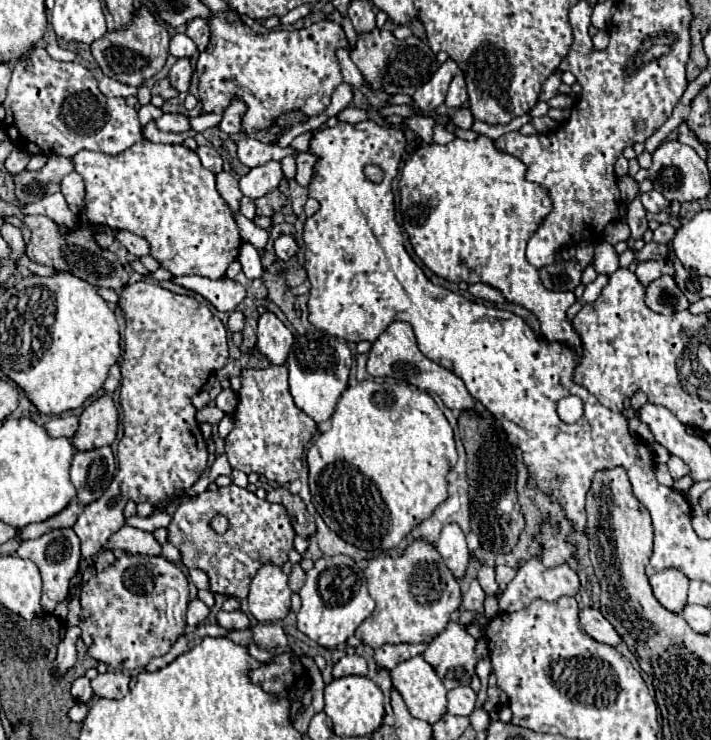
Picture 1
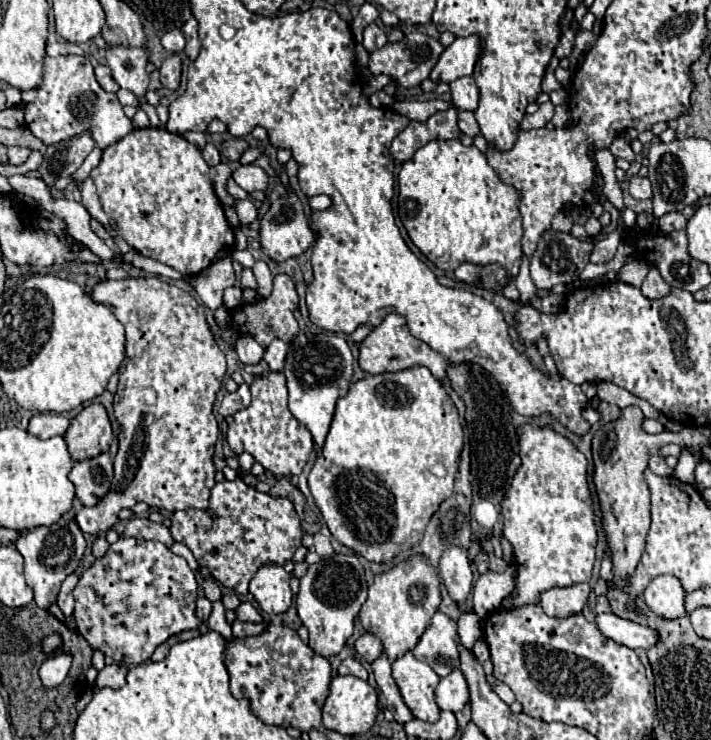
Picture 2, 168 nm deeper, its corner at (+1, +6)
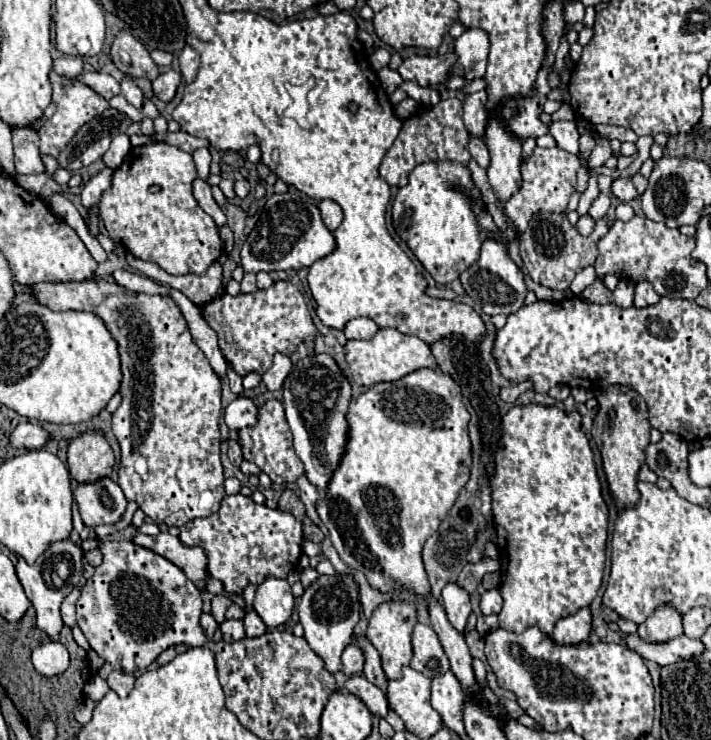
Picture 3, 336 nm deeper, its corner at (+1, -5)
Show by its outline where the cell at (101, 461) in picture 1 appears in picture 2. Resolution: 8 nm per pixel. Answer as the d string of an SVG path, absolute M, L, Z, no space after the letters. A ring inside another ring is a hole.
M100 454L96 458L76 462L68 478L76 486L76 496L82 506L94 506L110 490L110 480L114 478L112 458L108 454Z

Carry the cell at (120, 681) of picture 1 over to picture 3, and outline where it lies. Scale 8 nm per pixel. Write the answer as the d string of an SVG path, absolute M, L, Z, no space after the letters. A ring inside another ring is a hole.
M112 671L108 675L108 687L118 695L118 697L126 697L130 693L130 689L134 687L134 675L124 673L124 671Z

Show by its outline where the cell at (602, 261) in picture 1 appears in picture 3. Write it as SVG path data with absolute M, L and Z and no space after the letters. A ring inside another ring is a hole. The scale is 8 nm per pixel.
M588 265L588 267L584 267L584 269L574 277L574 281L572 281L572 285L570 285L570 291L572 291L574 295L580 295L580 293L582 293L586 287L590 287L596 279L598 279L598 275L596 275L594 265Z

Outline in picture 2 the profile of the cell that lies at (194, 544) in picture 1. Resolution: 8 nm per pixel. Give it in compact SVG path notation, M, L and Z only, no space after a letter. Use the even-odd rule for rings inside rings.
M238 478L234 482L218 482L212 488L210 504L208 510L174 512L170 532L176 542L192 550L198 564L206 566L214 580L238 594L248 592L248 582L260 566L284 566L302 544L300 520L288 498L272 498Z

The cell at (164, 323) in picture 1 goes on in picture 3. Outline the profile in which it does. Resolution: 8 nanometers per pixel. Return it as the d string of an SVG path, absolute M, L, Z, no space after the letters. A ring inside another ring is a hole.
M70 281L70 283L38 283L32 287L34 289L34 297L48 305L52 311L68 311L68 309L76 309L76 311L90 311L90 313L96 313L98 317L104 319L106 327L110 329L110 333L114 335L114 339L118 341L120 345L120 357L122 357L122 373L124 373L124 379L122 379L122 385L120 385L120 395L122 395L122 403L120 407L116 409L116 413L112 415L112 431L120 443L120 449L122 449L122 459L120 459L120 469L118 469L118 485L122 487L124 491L124 497L128 501L134 501L138 503L138 507L158 525L168 525L168 527L182 527L184 523L192 521L192 519L198 519L198 517L208 517L218 511L220 507L220 501L222 497L226 495L224 493L224 475L222 475L222 463L220 463L220 429L218 429L218 421L220 421L220 415L222 415L222 387L220 387L220 377L216 375L216 371L210 367L206 355L202 353L202 349L194 343L190 331L188 331L188 323L186 319L182 317L178 305L174 303L174 299L170 295L144 295L144 293L134 293L134 291L128 291L116 283L108 283L108 281L82 281L82 283L76 283L76 281ZM142 459L144 461L144 469L138 469L136 467L136 461Z

